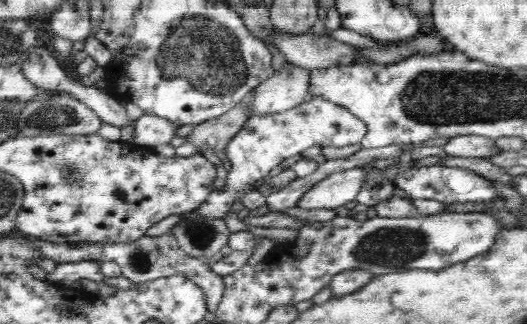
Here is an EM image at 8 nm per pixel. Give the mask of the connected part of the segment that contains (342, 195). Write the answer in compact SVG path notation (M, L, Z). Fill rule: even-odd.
M354 168L331 174L318 182L299 201L303 208L335 209L355 201L363 184L363 169Z

